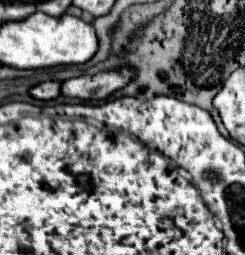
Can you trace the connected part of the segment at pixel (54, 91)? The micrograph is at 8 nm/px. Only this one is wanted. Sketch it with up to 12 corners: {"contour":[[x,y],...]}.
{"contour":[[48,80],[30,90],[38,100],[60,96],[62,82]]}

